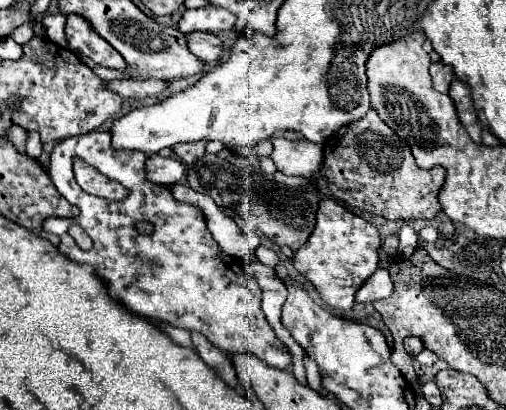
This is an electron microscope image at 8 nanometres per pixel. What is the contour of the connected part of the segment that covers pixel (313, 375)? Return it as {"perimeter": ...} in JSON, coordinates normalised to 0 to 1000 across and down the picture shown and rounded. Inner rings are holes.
{"perimeter":[[[603,863],[603,873],[599,873],[599,883],[603,883],[603,907],[607,907],[607,932],[611,932],[611,941],[619,946],[619,951],[634,951],[634,927],[630,927],[630,902],[626,902],[626,888],[619,883],[619,873],[611,868],[611,863]]]}

